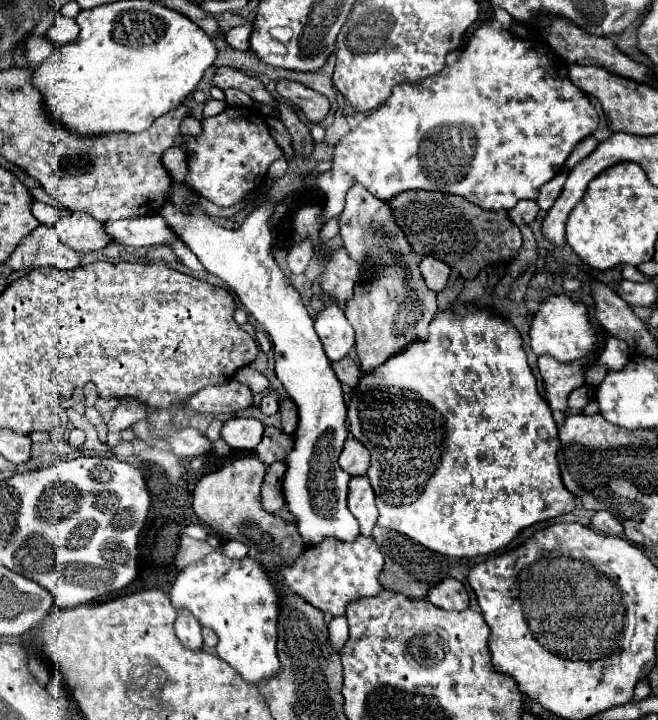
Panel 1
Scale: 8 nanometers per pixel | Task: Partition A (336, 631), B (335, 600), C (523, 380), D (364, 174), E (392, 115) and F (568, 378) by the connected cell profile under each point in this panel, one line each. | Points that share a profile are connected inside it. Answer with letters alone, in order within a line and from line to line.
A
B
C
D E
F

